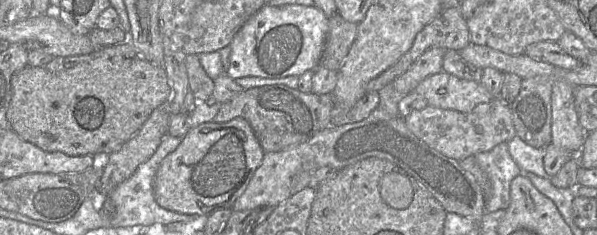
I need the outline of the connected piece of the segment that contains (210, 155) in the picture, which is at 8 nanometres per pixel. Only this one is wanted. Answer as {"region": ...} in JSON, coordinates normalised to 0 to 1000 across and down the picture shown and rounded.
{"region":[[[392,502],[380,519],[342,519],[320,540],[296,630],[263,715],[256,774],[260,855],[275,889],[312,915],[348,919],[362,894],[389,885],[412,809],[442,655],[419,528],[409,502]]]}

